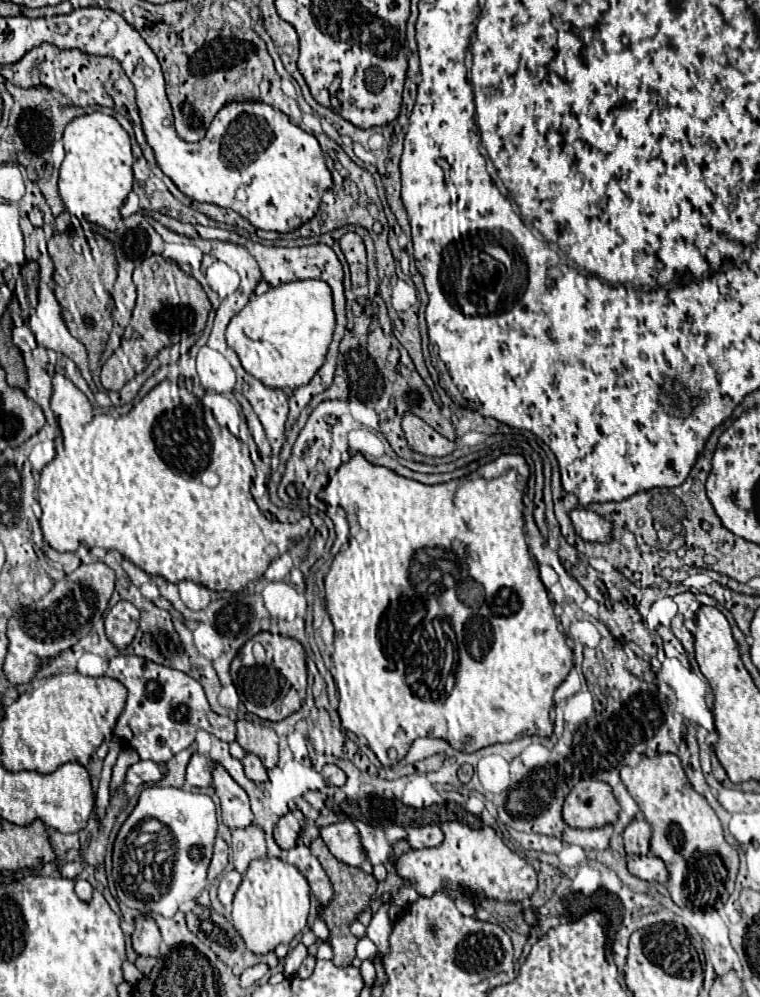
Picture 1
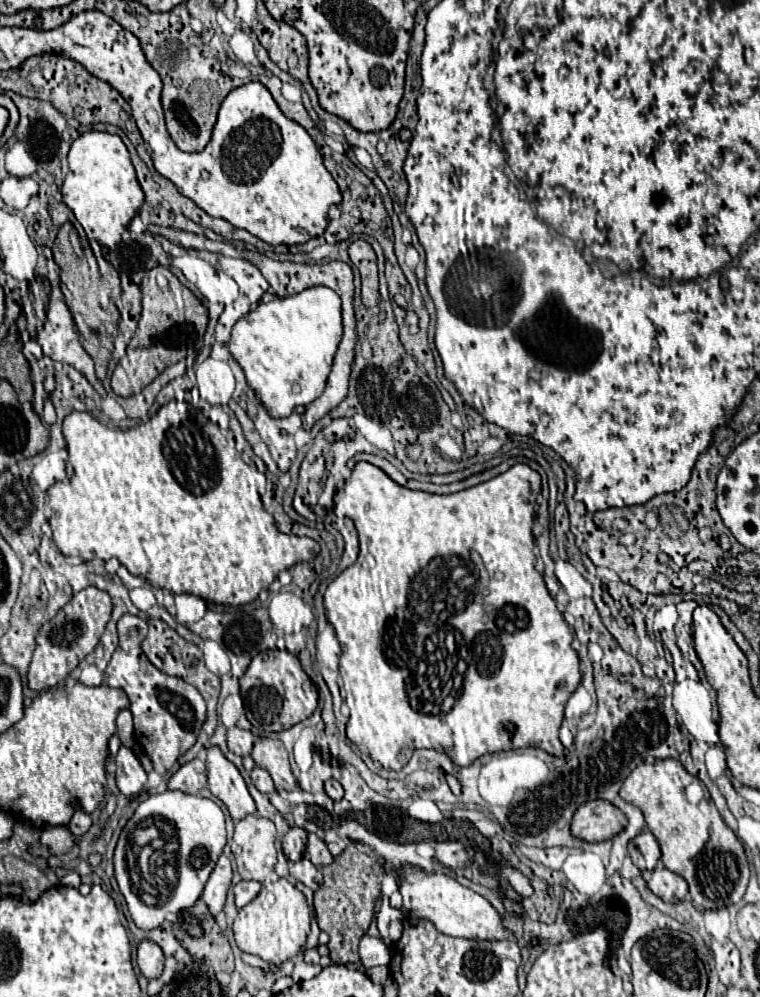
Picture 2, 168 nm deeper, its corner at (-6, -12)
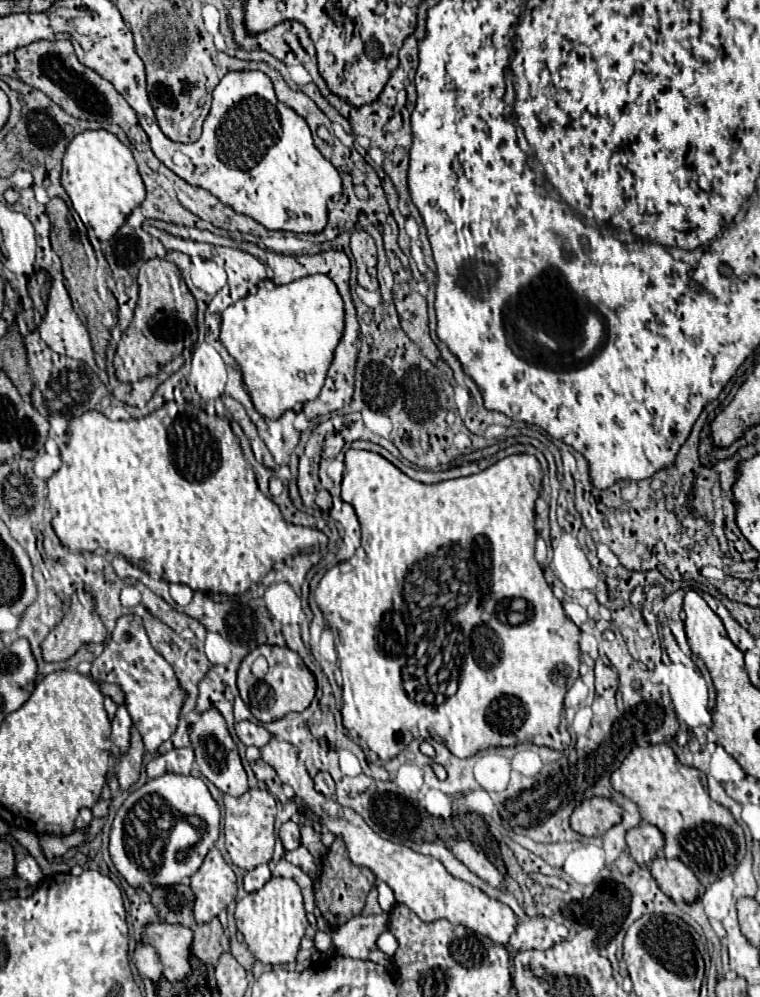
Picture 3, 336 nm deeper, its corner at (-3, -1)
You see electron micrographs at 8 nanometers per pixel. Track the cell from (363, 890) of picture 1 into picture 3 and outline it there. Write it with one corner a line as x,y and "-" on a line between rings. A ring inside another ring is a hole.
336,837
336,841
332,843
332,847
330,847
324,861
326,861
324,871
322,871
322,875
320,875
318,883
316,883
316,905
318,905
324,921
334,929
338,925
344,925
350,917
362,913
366,895
372,889
372,885
376,881
376,875
366,867
360,869
360,867
354,867
350,863
348,851
346,851
346,845
344,845
342,837

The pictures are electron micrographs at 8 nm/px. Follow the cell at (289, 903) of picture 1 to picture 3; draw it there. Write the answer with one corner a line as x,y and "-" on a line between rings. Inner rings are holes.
272,877
260,891
248,893
238,901
234,911
236,927
244,935
248,949
262,963
292,963
300,949
300,941
306,931
306,911
302,893
296,881
284,877

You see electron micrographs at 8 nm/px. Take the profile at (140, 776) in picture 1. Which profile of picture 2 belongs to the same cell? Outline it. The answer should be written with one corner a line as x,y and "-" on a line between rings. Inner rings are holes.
119,746
119,752
115,756
115,766
117,766
117,786
125,796
137,796
143,792
147,774
139,764
139,758
133,754
131,748

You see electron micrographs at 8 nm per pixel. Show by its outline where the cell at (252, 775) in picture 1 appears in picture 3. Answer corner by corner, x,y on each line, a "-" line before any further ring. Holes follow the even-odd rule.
258,759
258,761
254,761
252,763
252,771
254,771
254,775
256,775
256,779
260,779
260,781
270,781
270,779
274,779
274,769
266,763
266,761
262,761
262,759

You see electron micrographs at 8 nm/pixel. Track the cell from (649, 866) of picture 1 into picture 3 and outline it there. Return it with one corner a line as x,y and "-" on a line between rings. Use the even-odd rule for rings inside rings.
656,857
652,861
652,877
660,891
676,903
694,903
696,897
704,891
696,875
680,859

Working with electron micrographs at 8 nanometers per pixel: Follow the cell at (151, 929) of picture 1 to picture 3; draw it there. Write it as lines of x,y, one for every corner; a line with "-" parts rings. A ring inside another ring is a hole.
140,943
134,951
134,963
142,977
148,977
152,981
158,981
162,977
162,965
160,965
158,953
152,945

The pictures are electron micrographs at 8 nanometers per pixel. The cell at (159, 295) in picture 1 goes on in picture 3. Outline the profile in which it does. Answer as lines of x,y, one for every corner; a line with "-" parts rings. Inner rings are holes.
150,259
140,267
138,273
140,299
134,309
132,325
122,333
113,364
115,374
121,382
132,383
144,375
156,375
170,359
182,353
186,335
192,333
192,345
196,343
196,299
188,291
176,265
166,259

